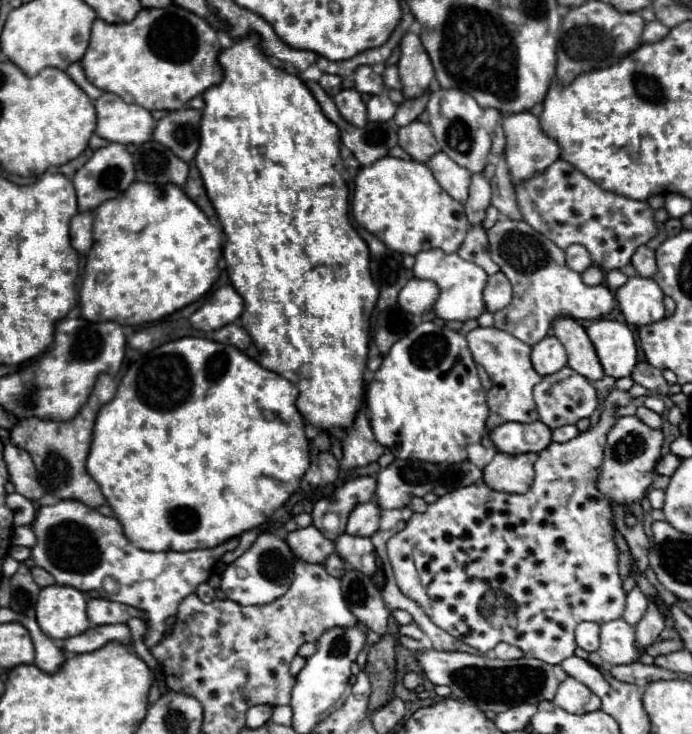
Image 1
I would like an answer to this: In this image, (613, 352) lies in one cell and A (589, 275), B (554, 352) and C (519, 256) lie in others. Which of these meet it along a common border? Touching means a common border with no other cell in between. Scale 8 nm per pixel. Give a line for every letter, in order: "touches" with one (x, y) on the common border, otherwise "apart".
A: apart
B: apart
C: touches (598, 319)

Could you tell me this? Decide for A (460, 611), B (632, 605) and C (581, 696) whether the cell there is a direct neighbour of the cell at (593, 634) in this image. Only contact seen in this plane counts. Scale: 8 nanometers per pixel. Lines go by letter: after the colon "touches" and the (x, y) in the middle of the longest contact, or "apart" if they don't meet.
A: touches (579, 624)
B: apart
C: apart

